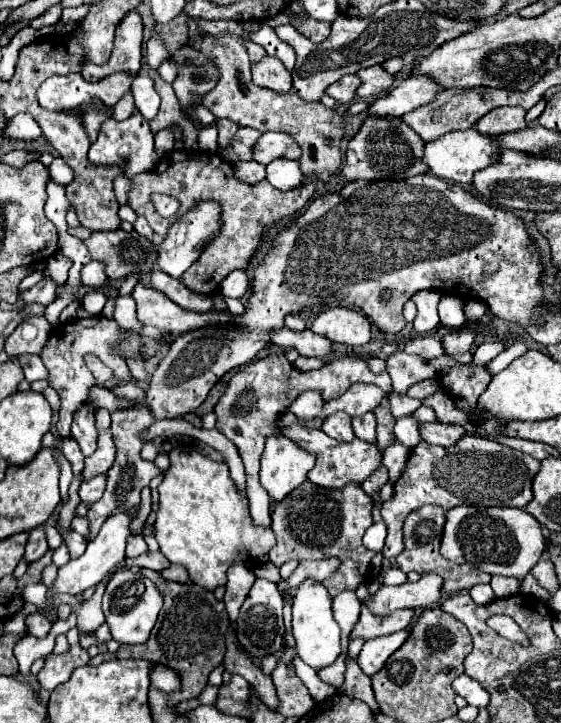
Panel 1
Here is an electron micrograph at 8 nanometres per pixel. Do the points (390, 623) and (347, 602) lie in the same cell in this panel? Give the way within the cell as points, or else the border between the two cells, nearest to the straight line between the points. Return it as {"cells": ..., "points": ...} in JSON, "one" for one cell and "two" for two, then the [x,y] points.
{"cells":"two","points":[[351,638],[351,632],[353,631],[353,628],[356,626],[356,623],[359,621],[361,611],[360,600],[358,599],[356,592]]}

